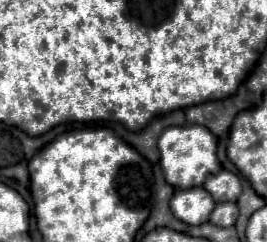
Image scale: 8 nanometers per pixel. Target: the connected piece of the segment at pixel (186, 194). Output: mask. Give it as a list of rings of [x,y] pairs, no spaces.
[[[189,188],[177,190],[169,206],[171,212],[185,224],[203,224],[209,220],[211,210],[215,208],[215,200],[211,194],[207,194],[205,188]]]

